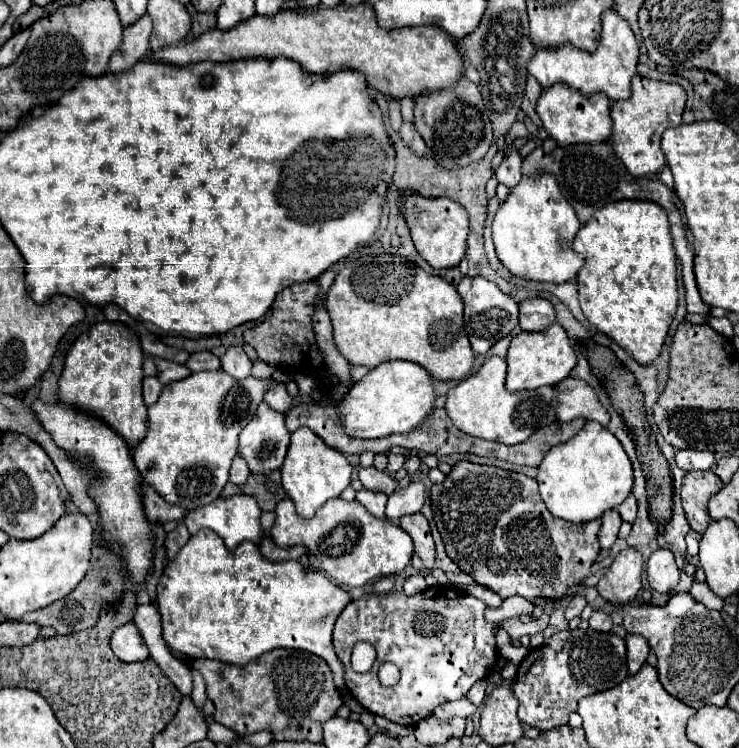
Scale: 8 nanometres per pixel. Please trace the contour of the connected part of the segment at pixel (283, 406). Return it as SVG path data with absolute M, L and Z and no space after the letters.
M275 382L275 384L271 384L271 388L267 390L267 396L263 398L273 410L277 410L277 412L287 412L291 406L293 406L293 398L289 396L289 392L287 392L287 388L285 388L285 384L283 382Z

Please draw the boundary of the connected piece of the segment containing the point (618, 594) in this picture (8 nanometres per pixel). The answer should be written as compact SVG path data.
M625 548L617 554L609 570L601 576L597 584L597 592L611 604L627 604L641 590L643 578L643 558L639 550Z

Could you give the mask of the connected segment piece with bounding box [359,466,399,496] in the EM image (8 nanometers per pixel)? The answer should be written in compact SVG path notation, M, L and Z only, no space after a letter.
M373 466L361 468L361 470L359 470L359 480L361 480L361 484L363 484L367 490L381 488L387 496L391 496L391 494L397 490L397 486L399 486L399 482L397 482L395 478L391 478L387 472L379 472L379 470L373 468Z

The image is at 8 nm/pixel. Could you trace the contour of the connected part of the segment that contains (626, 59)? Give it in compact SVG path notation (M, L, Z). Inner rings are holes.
M607 10L601 16L601 24L603 24L603 32L601 32L601 40L597 50L585 52L575 48L573 44L563 44L559 48L541 48L535 52L535 56L531 58L531 68L541 68L541 62L555 62L555 68L551 68L551 64L547 64L547 68L541 68L541 76L539 76L539 84L543 88L549 88L557 82L561 82L557 68L561 68L557 60L583 60L583 72L563 72L563 82L579 92L583 92L585 96L591 96L595 92L605 92L611 100L623 100L631 96L631 78L637 74L637 58L639 58L639 42L635 40L629 24L615 12L615 10Z

